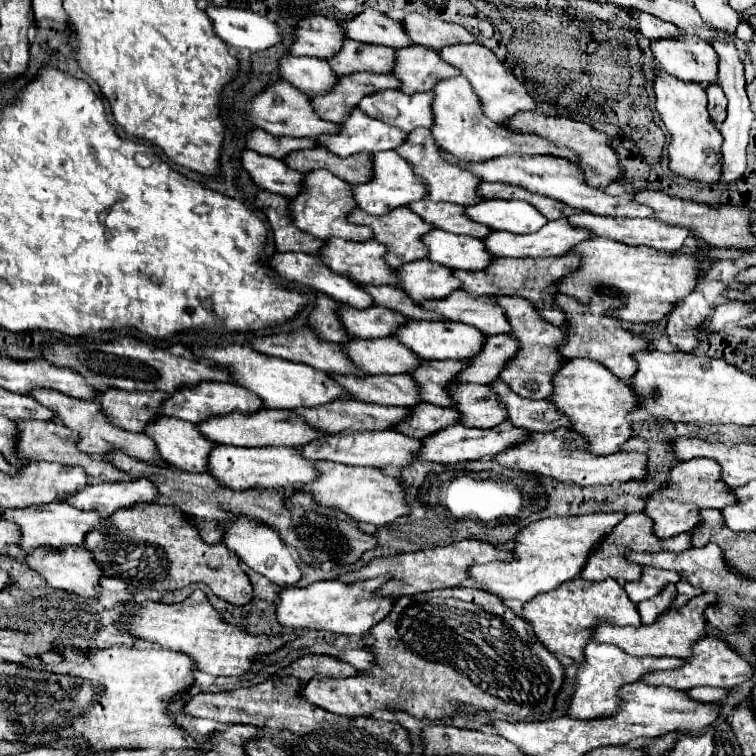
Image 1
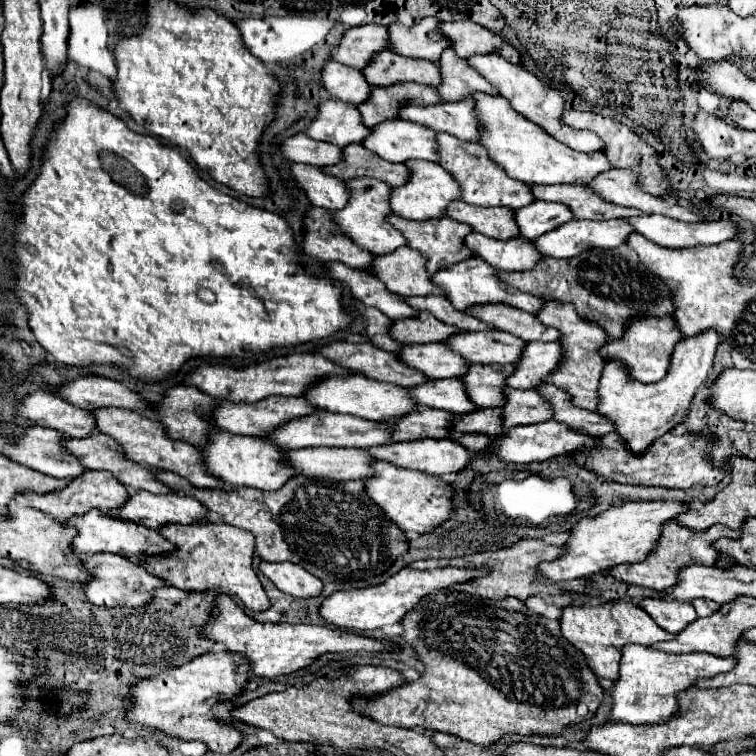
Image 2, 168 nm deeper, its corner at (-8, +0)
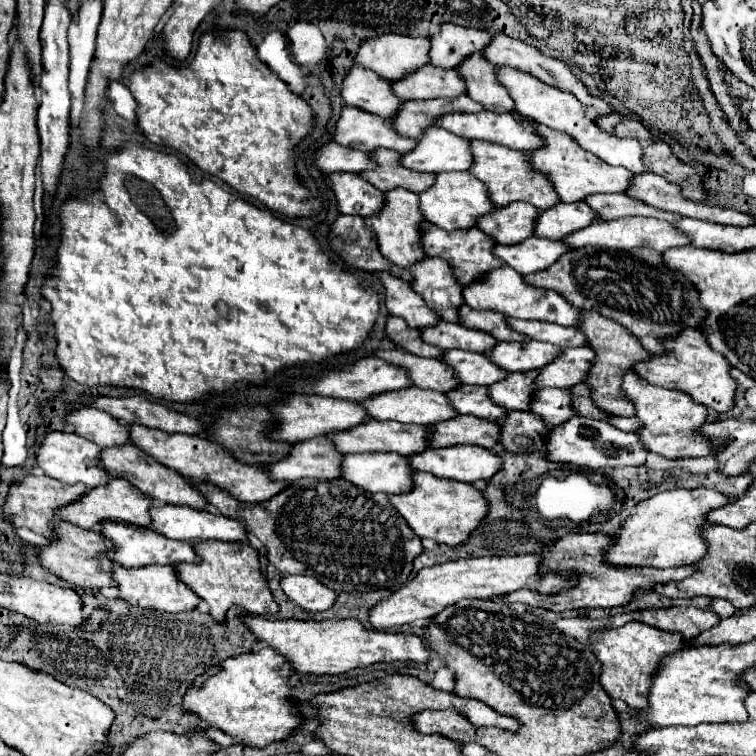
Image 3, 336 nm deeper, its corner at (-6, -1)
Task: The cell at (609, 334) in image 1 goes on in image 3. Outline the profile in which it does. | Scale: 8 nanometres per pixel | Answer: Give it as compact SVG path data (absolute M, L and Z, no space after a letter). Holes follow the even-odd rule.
M685 328L673 336L661 340L663 354L653 354L649 360L637 362L637 376L653 386L683 390L693 400L705 404L715 412L727 412L735 404L735 380L729 374L727 360L713 352L703 340L703 334L695 328Z

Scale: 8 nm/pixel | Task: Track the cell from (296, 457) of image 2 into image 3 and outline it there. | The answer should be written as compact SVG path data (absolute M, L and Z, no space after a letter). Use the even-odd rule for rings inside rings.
M343 454L341 478L369 492L407 492L411 466L399 454Z

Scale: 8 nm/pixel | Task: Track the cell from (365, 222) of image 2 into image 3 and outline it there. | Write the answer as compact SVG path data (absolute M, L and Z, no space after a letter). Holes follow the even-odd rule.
M403 188L387 190L387 192L383 192L383 196L385 196L383 208L373 216L363 218L365 226L371 228L371 232L375 234L377 244L379 244L379 252L389 262L393 262L401 268L407 268L413 262L425 258L423 246L421 246L421 232L419 232L419 222L423 220L423 216L419 214L419 198L413 192L403 190Z

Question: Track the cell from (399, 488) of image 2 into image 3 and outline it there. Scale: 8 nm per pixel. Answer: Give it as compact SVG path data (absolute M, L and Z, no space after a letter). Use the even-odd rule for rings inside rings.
M413 472L411 480L413 486L409 492L389 496L389 500L419 538L431 538L439 544L457 546L469 538L471 530L475 530L481 518L487 514L487 500L471 484L457 480L443 480L423 472Z

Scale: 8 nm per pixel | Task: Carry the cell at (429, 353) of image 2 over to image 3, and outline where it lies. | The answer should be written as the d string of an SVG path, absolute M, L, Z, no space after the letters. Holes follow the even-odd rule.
M445 350L441 360L455 372L461 384L487 386L507 376L507 372L503 372L501 368L495 368L495 364L491 364L491 360L487 360L485 354L477 354L477 352Z

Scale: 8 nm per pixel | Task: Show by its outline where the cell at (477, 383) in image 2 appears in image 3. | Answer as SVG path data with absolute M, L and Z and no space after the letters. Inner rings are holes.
M513 372L505 380L495 382L487 386L487 394L493 400L493 404L505 406L507 410L527 410L527 404L531 402L531 380L535 380L535 374L529 372Z

